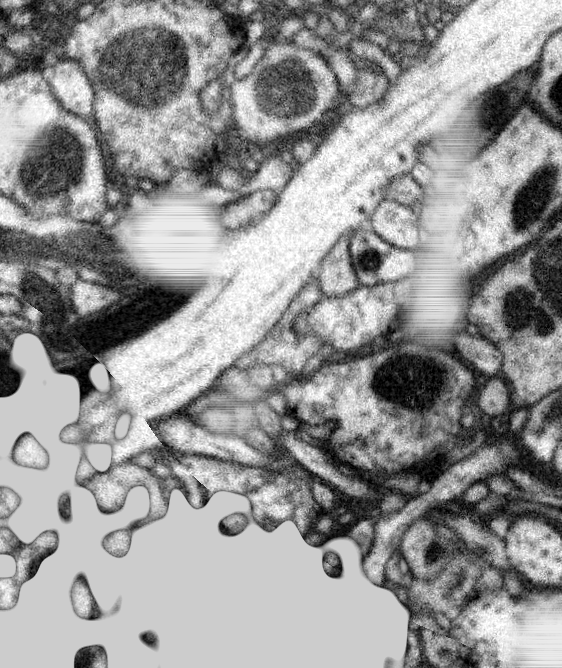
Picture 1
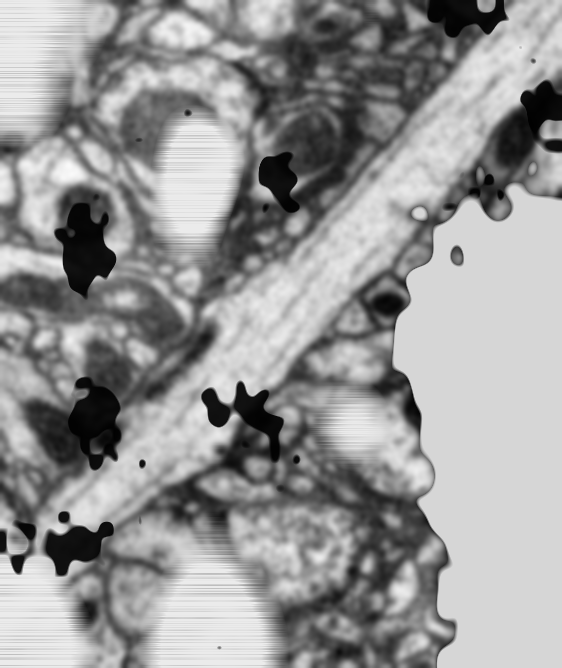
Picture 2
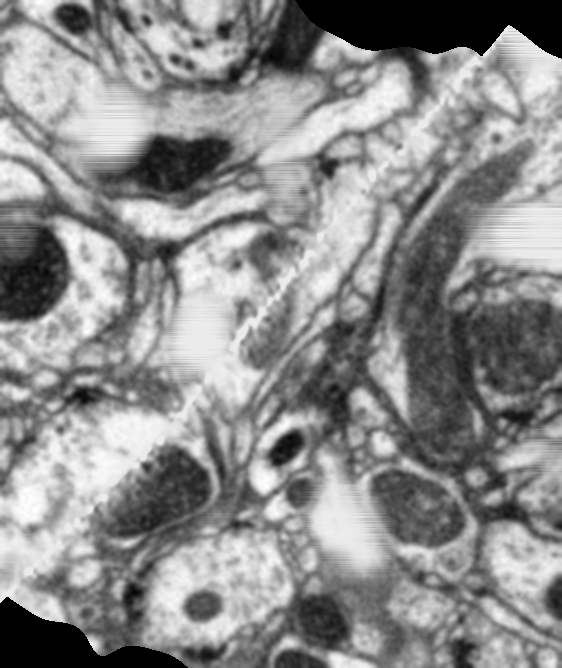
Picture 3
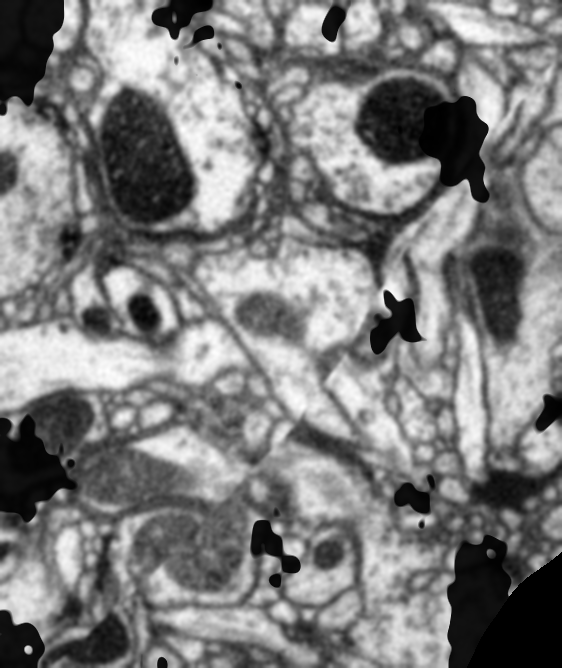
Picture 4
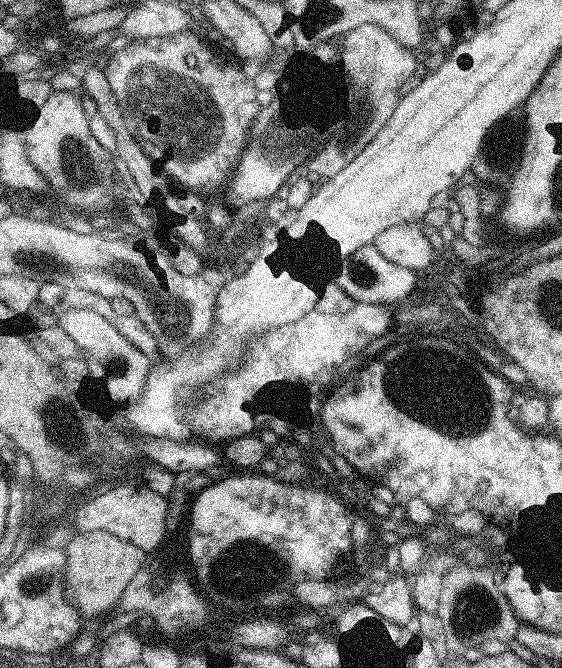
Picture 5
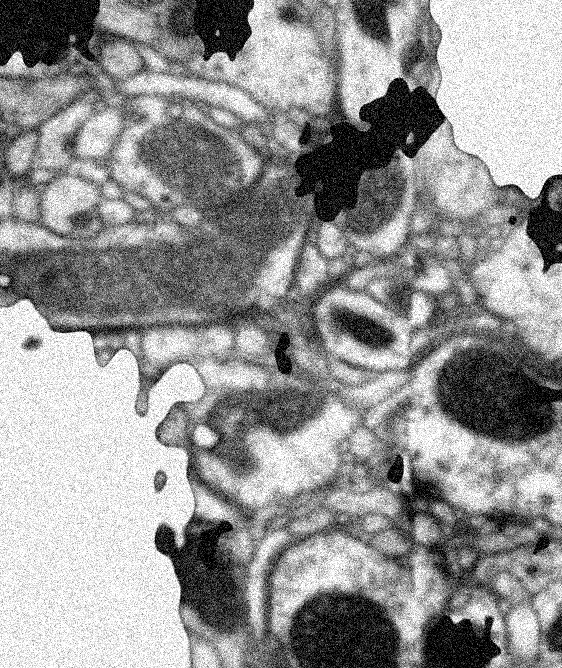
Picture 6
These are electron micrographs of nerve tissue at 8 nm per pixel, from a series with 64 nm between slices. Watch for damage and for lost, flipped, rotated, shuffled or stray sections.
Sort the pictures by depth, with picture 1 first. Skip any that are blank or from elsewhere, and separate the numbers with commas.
1, 2, 5, 4, 3, 6

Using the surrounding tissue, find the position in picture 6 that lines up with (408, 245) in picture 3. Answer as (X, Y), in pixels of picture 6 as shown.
(173, 308)

